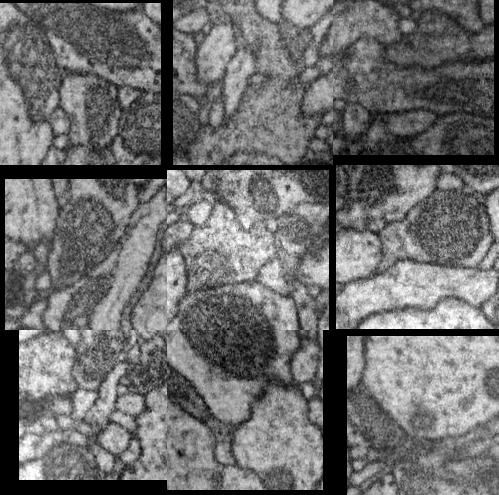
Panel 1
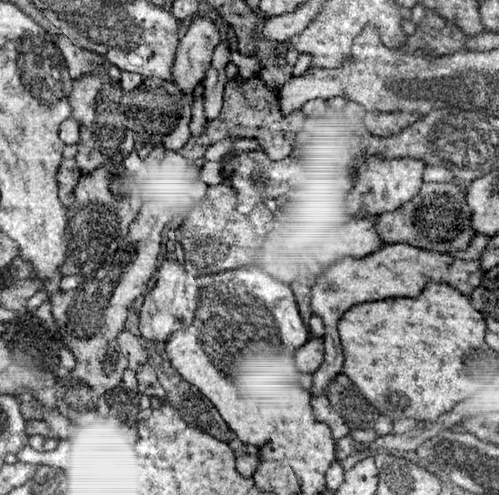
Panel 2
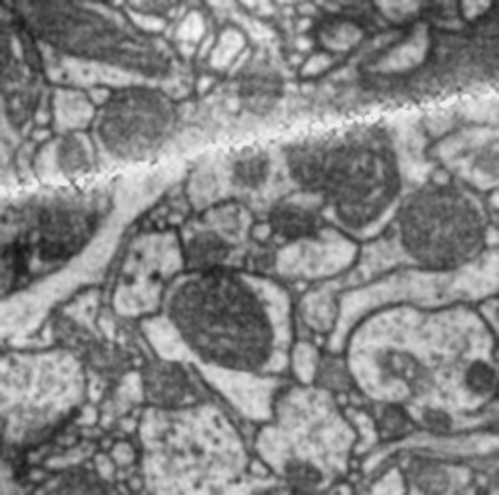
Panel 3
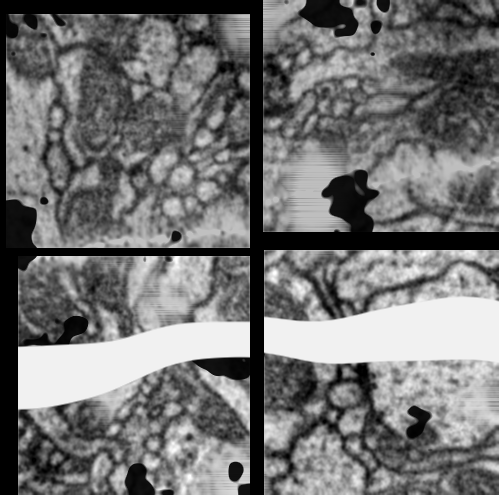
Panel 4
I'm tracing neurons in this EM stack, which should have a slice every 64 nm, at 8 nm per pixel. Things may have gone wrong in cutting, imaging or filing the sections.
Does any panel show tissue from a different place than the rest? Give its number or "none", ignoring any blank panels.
none

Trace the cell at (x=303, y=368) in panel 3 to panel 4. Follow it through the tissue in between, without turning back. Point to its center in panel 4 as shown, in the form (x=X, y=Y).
(x=343, y=395)

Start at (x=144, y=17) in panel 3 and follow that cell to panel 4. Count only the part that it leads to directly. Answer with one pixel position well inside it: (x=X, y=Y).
(x=198, y=21)

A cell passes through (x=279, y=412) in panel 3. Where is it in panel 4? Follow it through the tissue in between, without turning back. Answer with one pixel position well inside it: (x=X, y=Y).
(x=327, y=485)

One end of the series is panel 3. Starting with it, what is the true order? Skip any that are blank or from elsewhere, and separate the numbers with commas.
3, 1, 2, 4

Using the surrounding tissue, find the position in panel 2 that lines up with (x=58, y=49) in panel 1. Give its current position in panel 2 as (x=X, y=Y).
(x=72, y=60)

